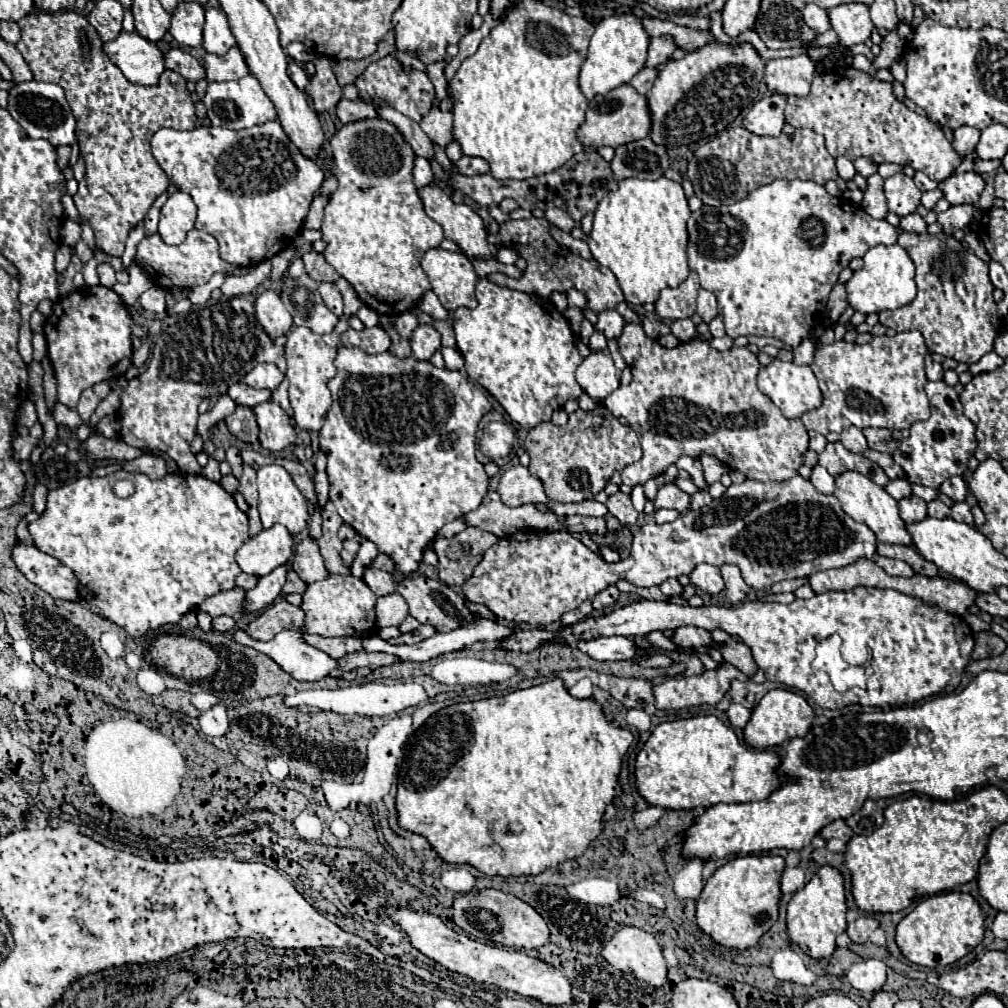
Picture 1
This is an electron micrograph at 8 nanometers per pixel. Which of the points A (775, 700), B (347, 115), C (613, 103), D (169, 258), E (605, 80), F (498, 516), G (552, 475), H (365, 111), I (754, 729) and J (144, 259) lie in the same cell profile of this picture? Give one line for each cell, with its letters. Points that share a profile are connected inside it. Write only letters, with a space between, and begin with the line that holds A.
A I
B H
C
D J
E
F
G

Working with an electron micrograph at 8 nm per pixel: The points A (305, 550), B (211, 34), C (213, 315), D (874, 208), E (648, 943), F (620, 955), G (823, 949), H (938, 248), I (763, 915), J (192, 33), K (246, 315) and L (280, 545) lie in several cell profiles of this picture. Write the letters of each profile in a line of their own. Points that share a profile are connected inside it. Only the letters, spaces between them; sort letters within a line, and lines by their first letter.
A
B
C K
D
E F
G
H
I
J
L

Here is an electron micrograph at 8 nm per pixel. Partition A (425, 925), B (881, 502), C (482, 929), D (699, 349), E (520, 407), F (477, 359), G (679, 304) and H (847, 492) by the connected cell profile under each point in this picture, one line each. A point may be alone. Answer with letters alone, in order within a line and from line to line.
A
B H
C
D
E F
G

